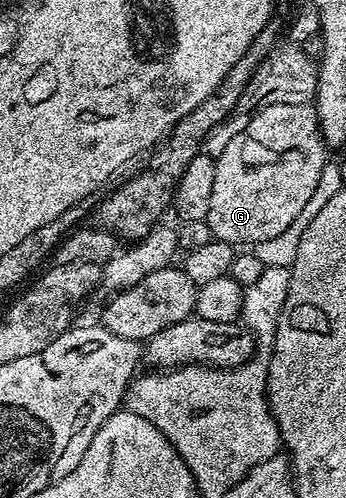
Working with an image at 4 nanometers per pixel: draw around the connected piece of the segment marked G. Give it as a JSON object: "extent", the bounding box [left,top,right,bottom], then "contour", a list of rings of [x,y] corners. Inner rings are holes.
{"extent":[206,104,330,248],"contour":[[[274,104],[270,108],[262,108],[260,113],[252,117],[250,124],[246,124],[246,128],[242,128],[242,132],[238,132],[230,144],[226,144],[226,152],[216,159],[214,192],[210,195],[210,212],[206,219],[213,239],[244,248],[270,240],[270,236],[278,236],[278,232],[290,228],[298,212],[302,212],[314,193],[318,176],[322,176],[322,168],[330,158],[327,152],[325,140],[320,135],[315,105]]]}

